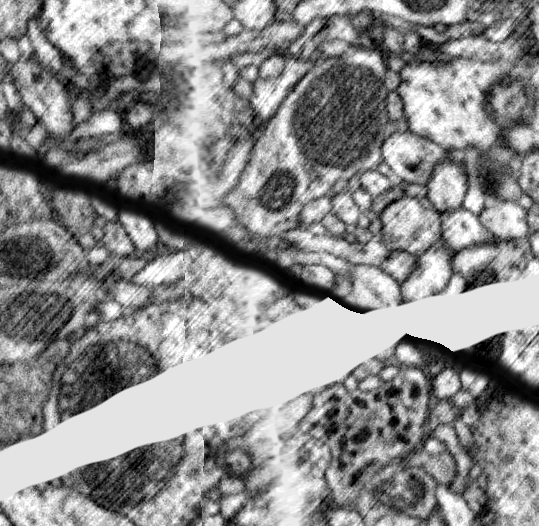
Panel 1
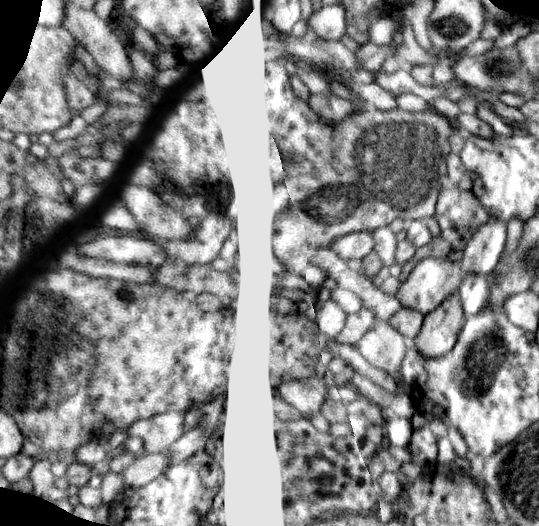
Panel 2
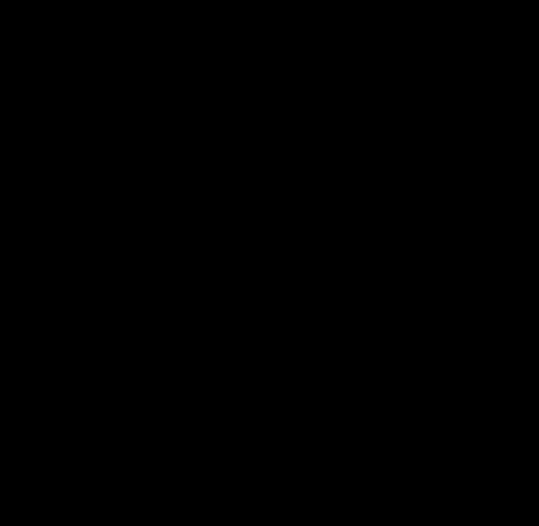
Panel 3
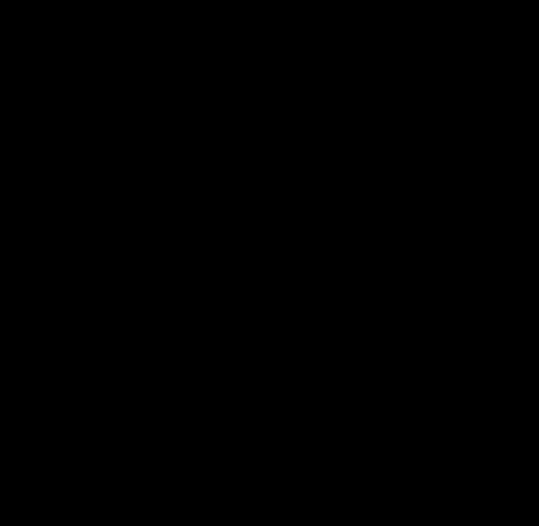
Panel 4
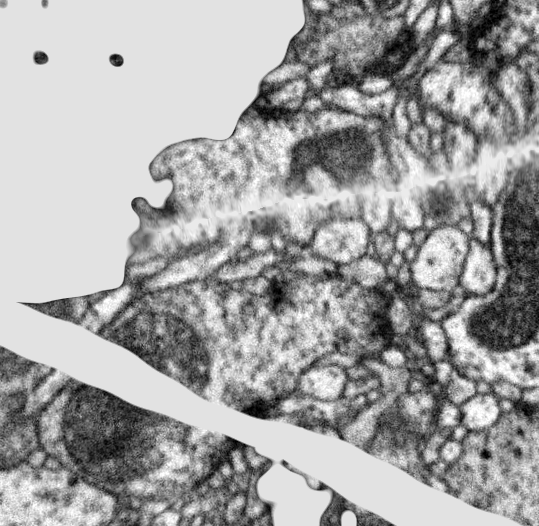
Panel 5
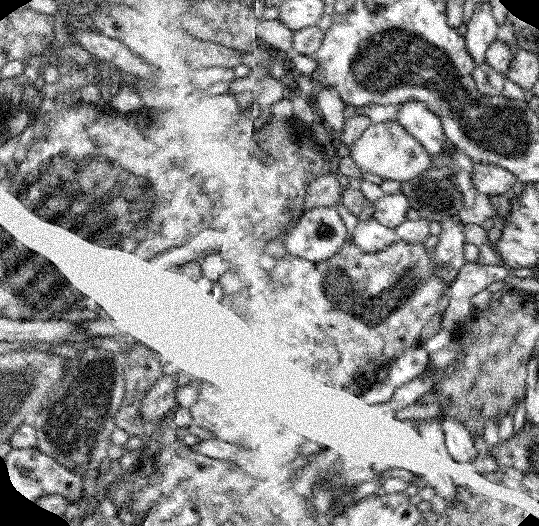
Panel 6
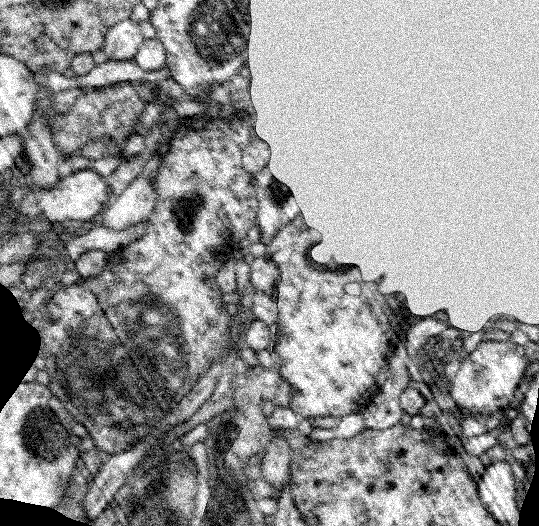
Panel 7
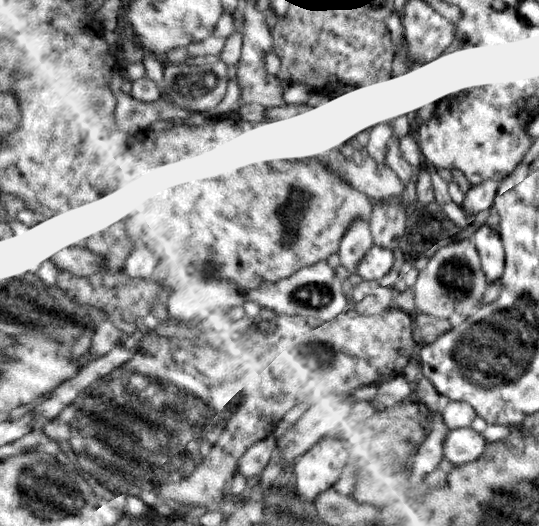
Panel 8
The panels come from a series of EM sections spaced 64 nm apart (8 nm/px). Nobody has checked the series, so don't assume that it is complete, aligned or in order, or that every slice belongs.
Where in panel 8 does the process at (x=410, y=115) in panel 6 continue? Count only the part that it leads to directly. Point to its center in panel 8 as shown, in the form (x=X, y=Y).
(x=488, y=240)

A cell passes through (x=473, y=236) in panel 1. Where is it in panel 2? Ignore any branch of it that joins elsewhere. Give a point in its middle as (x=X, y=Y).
(x=474, y=290)

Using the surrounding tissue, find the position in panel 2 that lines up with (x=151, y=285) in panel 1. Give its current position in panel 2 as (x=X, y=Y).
(x=105, y=259)

